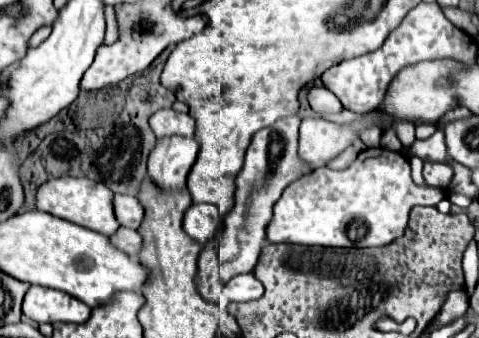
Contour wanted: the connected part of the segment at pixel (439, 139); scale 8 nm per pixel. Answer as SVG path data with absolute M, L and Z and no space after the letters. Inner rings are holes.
M437 128L437 132L427 140L415 140L407 148L407 152L409 152L409 156L419 156L425 162L447 162L449 160L445 134L441 128Z

